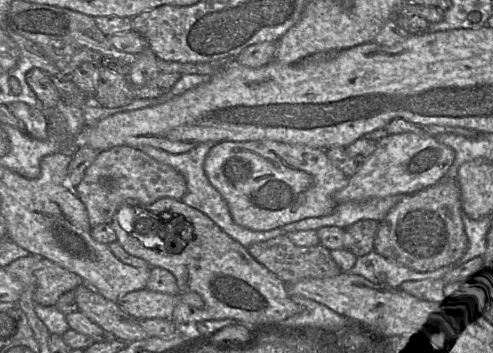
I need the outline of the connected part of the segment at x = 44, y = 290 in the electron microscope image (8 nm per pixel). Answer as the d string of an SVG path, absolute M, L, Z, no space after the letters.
M42 258L36 265L35 284L35 304L55 306L61 295L85 282L78 274Z

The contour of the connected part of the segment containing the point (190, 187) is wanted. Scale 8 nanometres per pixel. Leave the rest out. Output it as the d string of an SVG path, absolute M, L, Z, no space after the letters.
M201 143L192 150L183 154L170 154L162 149L155 148L152 146L143 146L140 148L140 150L148 156L154 158L155 160L164 164L168 164L175 170L180 172L184 176L187 184L187 192L185 196L181 199L181 201L184 204L196 210L199 210L200 212L207 215L226 234L239 242L245 248L248 249L254 243L267 241L269 239L273 239L286 234L282 228L276 228L269 231L253 231L239 226L234 222L226 200L212 186L204 171L205 158L215 144L217 143Z

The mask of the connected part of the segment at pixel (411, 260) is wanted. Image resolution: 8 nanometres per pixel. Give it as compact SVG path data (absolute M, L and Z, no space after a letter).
M457 177L442 178L435 185L401 197L379 222L374 251L417 272L430 272L447 267L458 261L468 249L462 213Z

